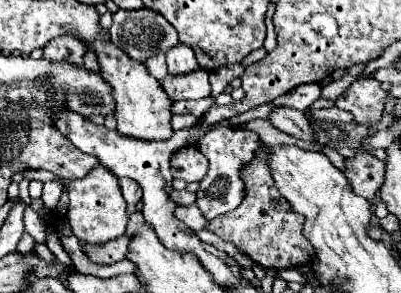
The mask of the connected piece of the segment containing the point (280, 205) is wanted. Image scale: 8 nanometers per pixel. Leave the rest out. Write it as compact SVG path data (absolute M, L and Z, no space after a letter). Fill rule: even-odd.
M262 144L256 150L254 158L242 168L242 182L246 186L242 204L234 208L230 214L222 214L210 220L206 230L212 230L222 240L232 242L238 250L242 250L252 262L256 262L262 268L270 268L270 270L300 268L304 264L314 262L314 246L310 246L310 242L306 242L302 234L302 226L304 226L302 214L294 214L286 198L278 194L278 188L274 186L274 178L266 166L264 154L266 154L266 146Z

